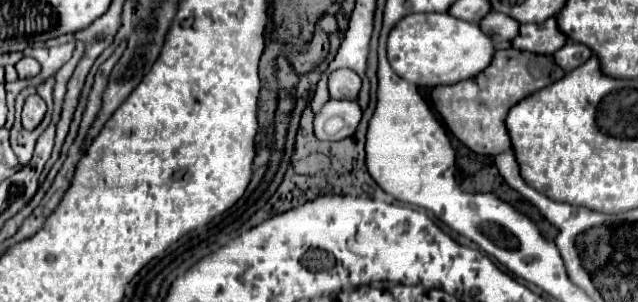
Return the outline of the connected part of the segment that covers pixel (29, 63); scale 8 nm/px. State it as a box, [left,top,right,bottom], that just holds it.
[16,57,40,79]

